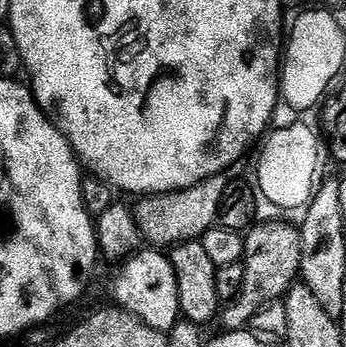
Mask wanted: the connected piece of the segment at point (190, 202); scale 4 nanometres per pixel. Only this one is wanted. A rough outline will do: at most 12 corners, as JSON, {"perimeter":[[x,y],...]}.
{"perimeter":[[229,182],[138,198],[142,240],[157,249],[200,240]]}

